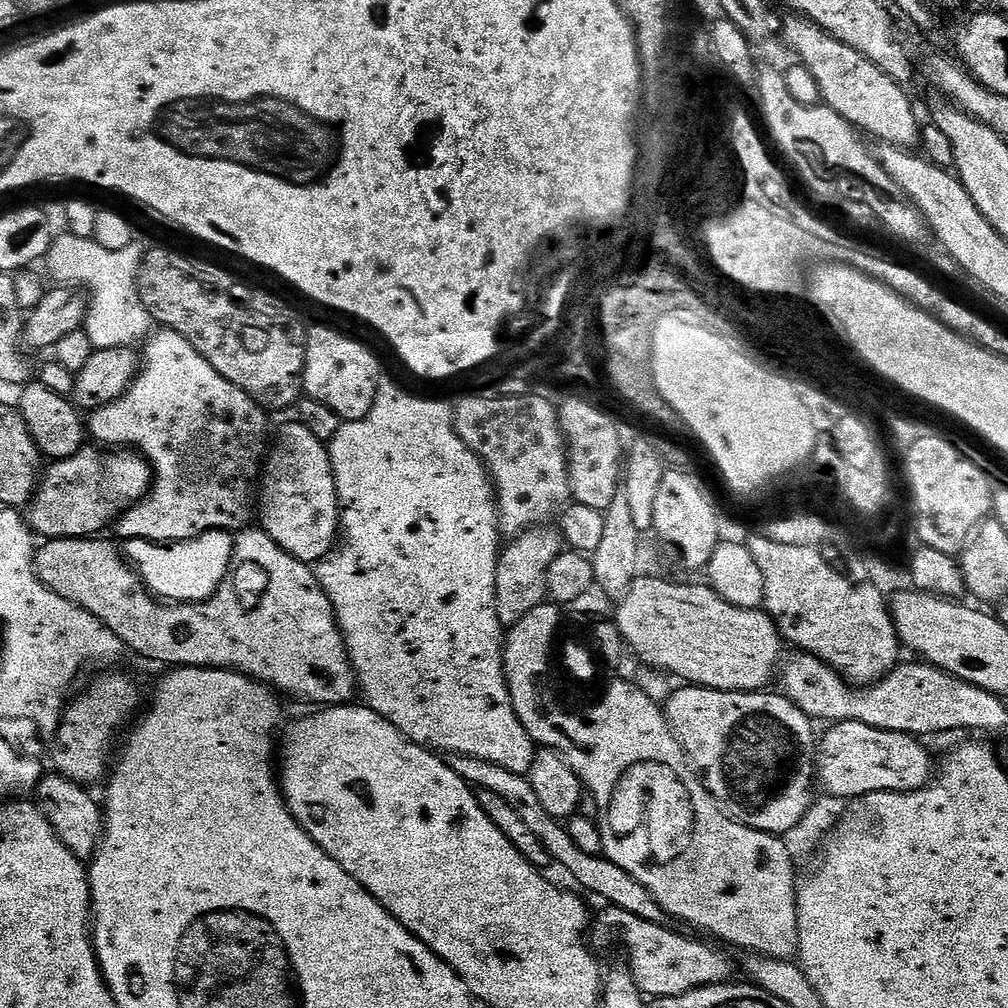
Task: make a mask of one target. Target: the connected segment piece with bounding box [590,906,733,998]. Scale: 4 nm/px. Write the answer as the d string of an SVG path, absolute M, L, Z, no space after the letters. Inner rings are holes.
M608 906L603 910L605 912L597 920L595 917L591 925L591 943L597 949L620 943L628 955L626 963L634 974L634 982L638 982L645 997L681 996L695 988L727 984L733 979L731 962L718 949L700 940L691 940L680 932L671 932L664 924L646 922L634 914L626 914L621 908Z

